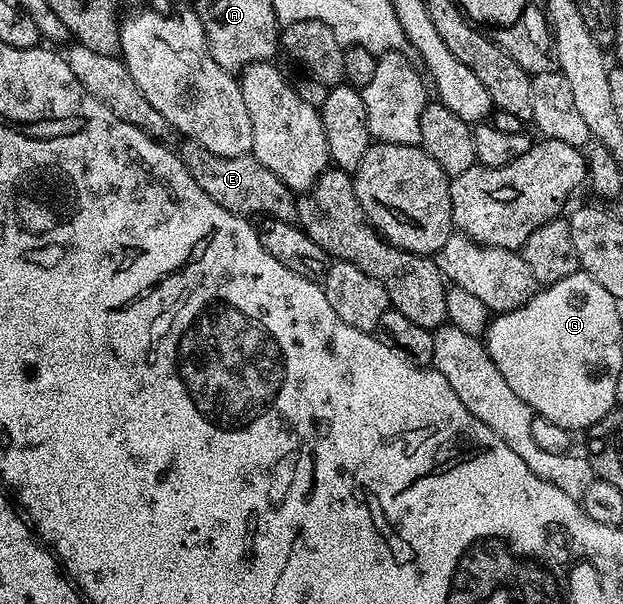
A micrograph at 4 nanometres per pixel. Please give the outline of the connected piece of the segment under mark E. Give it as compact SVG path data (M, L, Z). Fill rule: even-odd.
M184 139L181 144L178 154L190 177L198 181L198 185L211 199L218 201L222 211L245 217L264 215L260 217L295 220L297 196L250 153L238 157L218 157L218 153L210 153L210 149L198 145L192 139Z

